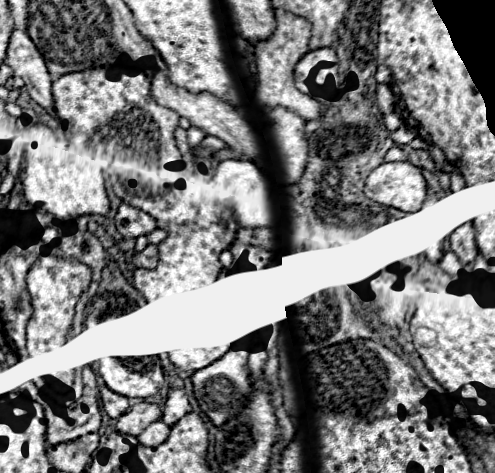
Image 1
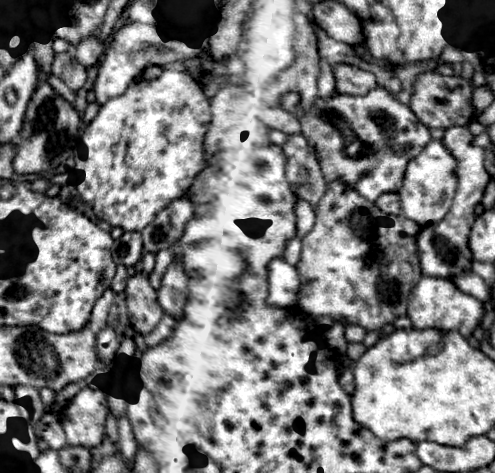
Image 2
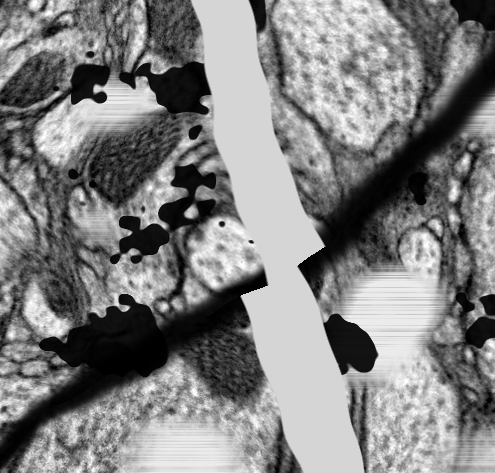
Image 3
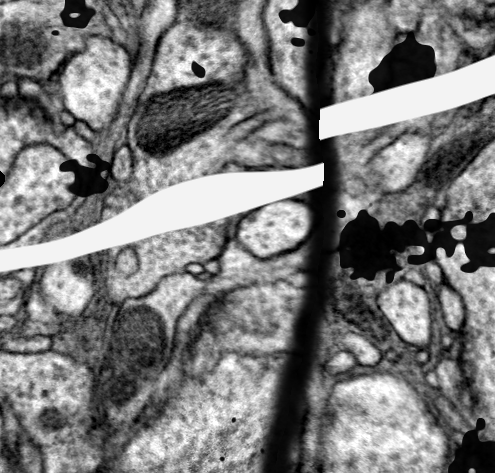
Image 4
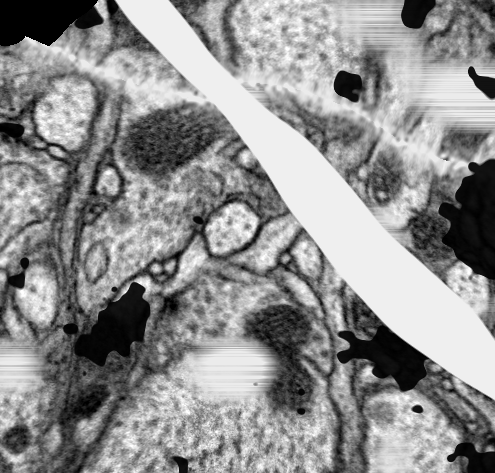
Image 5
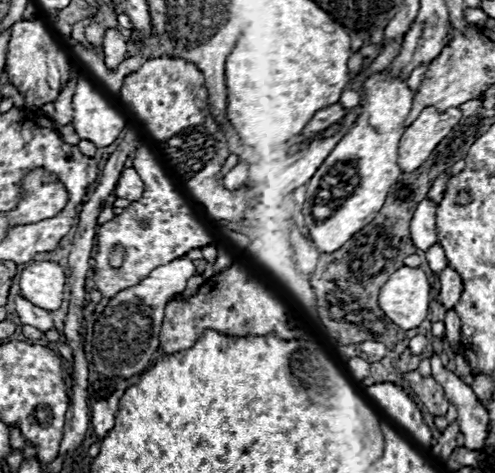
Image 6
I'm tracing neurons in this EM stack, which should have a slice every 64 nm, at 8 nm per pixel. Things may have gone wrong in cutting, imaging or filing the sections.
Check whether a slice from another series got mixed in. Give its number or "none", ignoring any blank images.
2

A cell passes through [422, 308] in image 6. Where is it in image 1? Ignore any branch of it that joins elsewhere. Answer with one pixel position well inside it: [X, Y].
[394, 183]

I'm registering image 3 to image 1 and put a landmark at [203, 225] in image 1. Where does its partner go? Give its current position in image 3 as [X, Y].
[151, 260]

